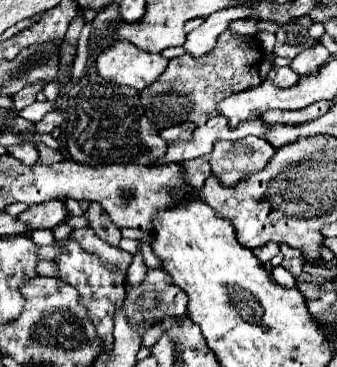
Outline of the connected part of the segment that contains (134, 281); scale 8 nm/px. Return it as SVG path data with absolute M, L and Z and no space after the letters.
M138 253L138 255L134 255L132 265L128 267L128 283L130 285L140 285L142 279L144 279L144 275L146 275L146 265L144 265L142 255Z

